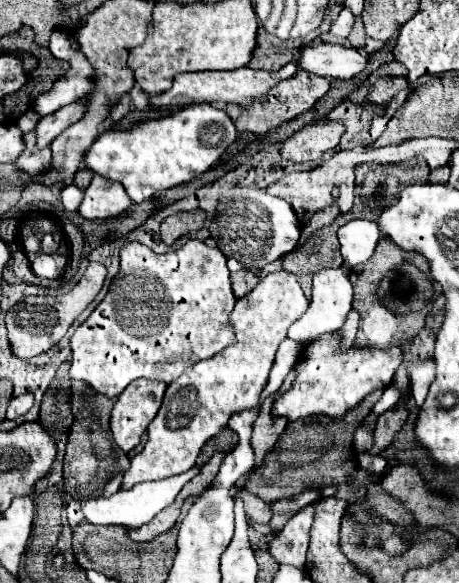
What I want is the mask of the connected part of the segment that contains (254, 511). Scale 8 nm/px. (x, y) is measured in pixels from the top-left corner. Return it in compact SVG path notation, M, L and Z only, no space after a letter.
M245 490L245 492L241 492L241 498L245 502L247 518L251 518L251 520L255 520L259 524L267 524L271 520L271 508L259 496L255 496L249 490Z

